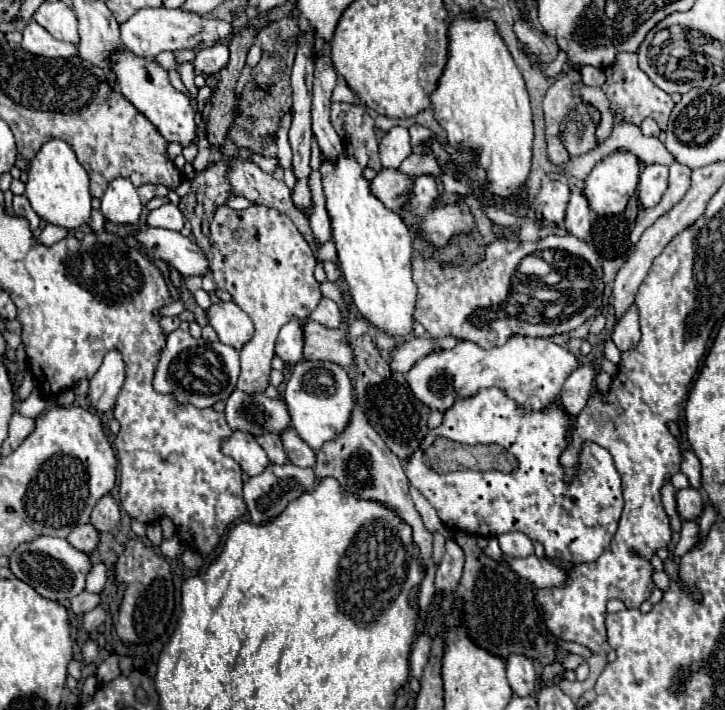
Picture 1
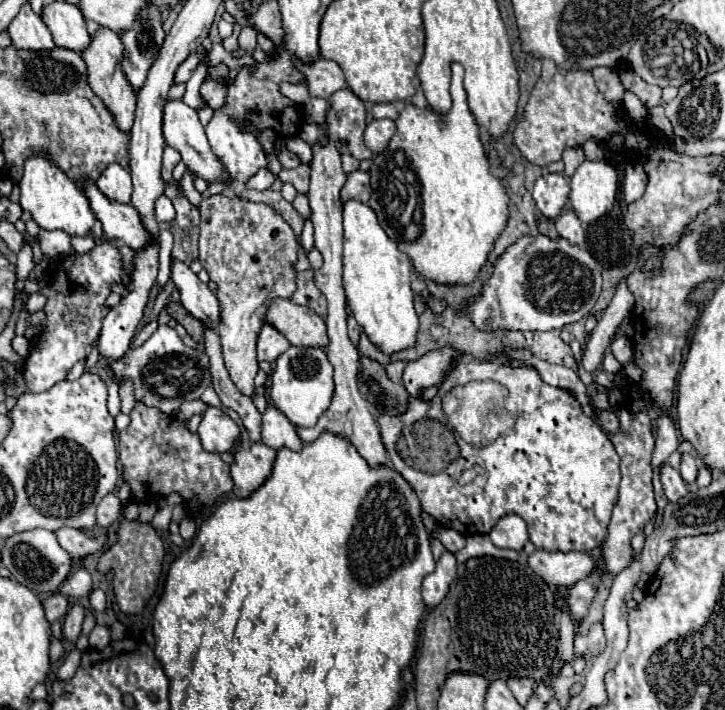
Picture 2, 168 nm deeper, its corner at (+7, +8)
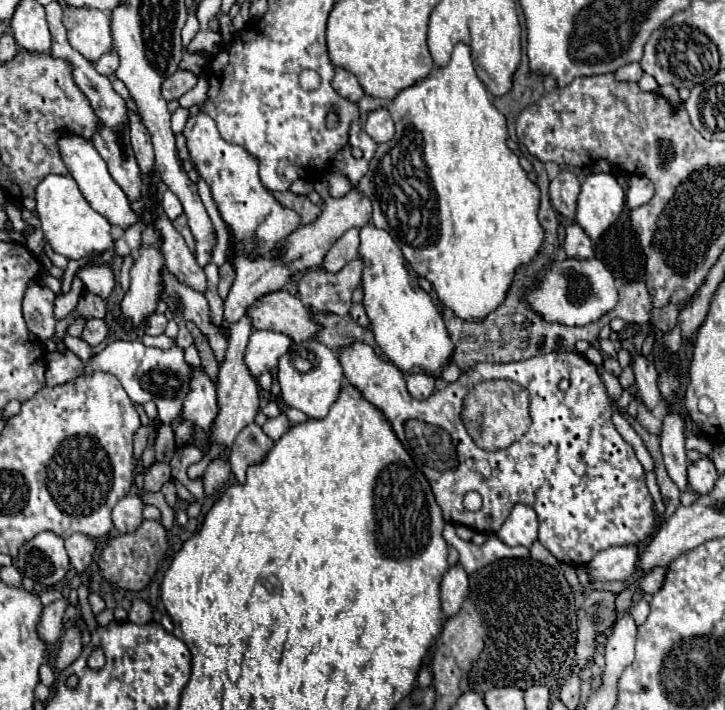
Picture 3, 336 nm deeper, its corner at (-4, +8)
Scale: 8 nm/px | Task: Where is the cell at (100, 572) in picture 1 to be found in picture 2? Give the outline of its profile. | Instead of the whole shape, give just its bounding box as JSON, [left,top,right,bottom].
[58,569,92,599]

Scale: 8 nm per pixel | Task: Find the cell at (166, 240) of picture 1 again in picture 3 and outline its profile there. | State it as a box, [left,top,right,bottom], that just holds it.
[59,135,139,229]

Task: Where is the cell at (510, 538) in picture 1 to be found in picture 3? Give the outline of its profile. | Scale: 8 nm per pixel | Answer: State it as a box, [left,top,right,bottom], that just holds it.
[497,503,539,547]

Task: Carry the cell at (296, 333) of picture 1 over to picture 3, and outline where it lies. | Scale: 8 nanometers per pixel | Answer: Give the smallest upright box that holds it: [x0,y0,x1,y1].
[245,331,291,377]

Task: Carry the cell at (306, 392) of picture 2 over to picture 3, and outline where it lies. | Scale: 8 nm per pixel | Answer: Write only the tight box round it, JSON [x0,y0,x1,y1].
[277,339,343,419]

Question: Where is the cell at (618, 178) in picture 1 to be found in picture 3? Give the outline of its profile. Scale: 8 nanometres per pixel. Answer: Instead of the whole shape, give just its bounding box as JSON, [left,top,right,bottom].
[575,173,625,239]

